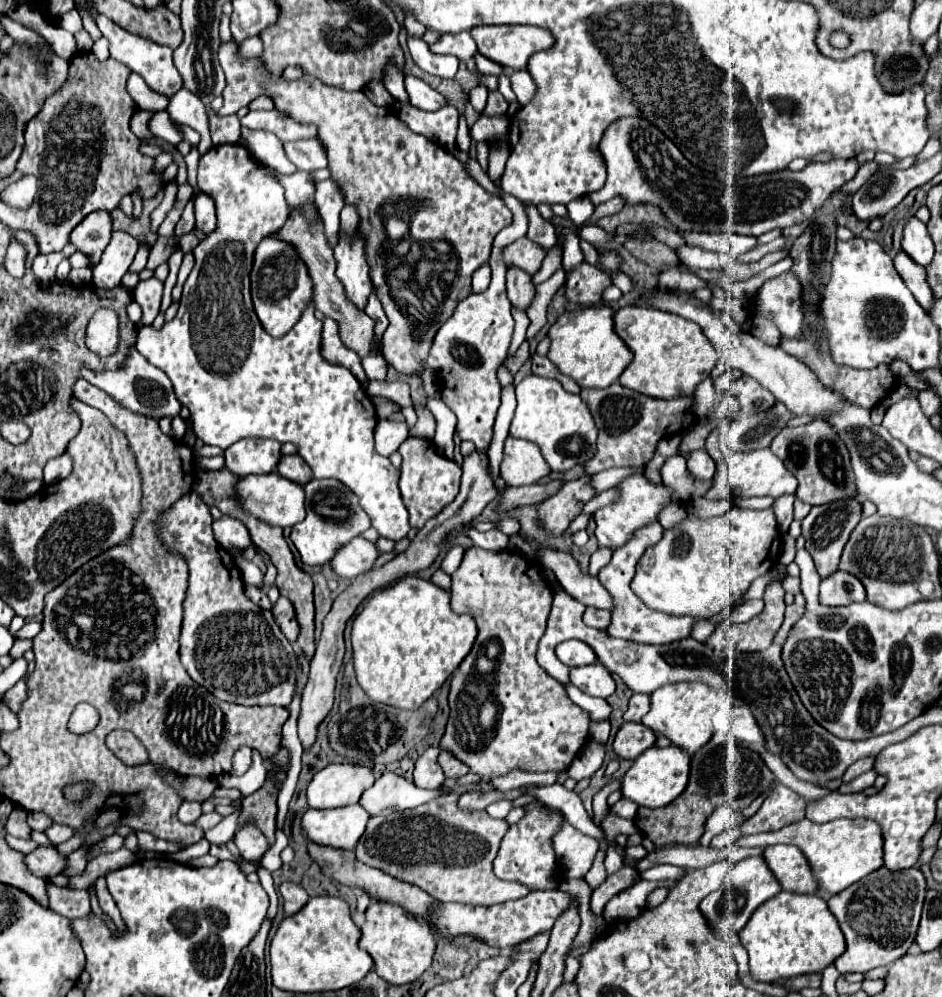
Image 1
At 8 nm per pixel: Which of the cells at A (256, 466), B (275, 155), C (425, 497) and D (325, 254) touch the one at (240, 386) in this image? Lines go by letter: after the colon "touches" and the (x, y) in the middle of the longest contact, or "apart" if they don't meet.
A: touches (254, 437)
B: touches (255, 158)
C: touches (402, 499)
D: touches (282, 224)

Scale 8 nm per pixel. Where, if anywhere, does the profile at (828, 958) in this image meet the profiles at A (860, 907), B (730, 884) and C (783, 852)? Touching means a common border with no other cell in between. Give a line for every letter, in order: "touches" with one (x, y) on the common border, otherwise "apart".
A: touches (840, 929)
B: touches (758, 907)
C: touches (799, 892)

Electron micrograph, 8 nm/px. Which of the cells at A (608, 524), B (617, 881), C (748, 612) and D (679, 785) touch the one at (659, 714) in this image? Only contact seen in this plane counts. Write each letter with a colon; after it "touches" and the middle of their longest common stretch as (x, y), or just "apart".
A: apart
B: apart
C: apart
D: touches (682, 748)

